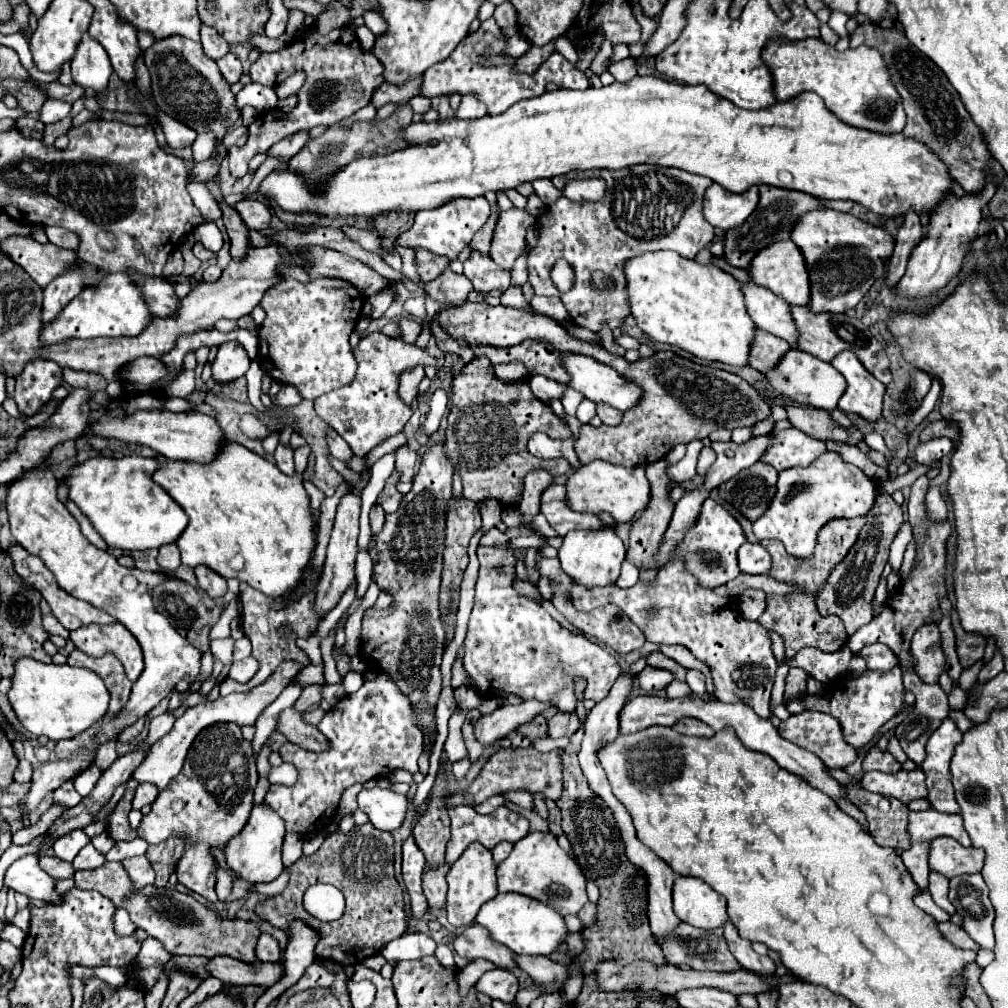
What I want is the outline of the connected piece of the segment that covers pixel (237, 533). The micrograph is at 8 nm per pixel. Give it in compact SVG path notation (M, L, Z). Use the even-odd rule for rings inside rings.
M225 440L217 452L217 456L207 462L181 462L165 458L163 454L155 456L157 470L153 472L153 482L159 484L189 516L189 524L183 534L177 538L177 546L181 550L181 562L185 566L199 566L205 564L219 572L223 578L237 578L247 582L249 586L261 590L271 598L279 598L297 586L303 568L311 558L311 550L315 546L313 534L313 518L309 512L309 498L301 486L303 476L287 476L277 470L275 464L267 462L265 458L253 454L245 446ZM235 552L241 552L245 558L245 566L241 570L229 568L229 558Z

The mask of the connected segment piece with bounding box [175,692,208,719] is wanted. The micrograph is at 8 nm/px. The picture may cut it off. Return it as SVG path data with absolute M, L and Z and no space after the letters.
M199 692L192 693L189 698L185 699L181 706L175 711L175 718L179 718L187 708L193 707L202 702L206 702L208 700L208 694L201 694Z

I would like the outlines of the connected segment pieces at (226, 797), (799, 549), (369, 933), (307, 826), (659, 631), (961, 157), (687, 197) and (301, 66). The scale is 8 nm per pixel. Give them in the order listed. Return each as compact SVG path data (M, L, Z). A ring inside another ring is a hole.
M233 722L207 726L193 740L181 772L169 782L167 790L159 792L151 812L143 816L137 834L147 844L161 844L171 836L181 838L185 852L179 860L179 882L209 902L217 902L217 860L213 850L223 850L245 828L253 808L255 784L253 744L241 736L241 728Z
M827 452L807 468L779 472L777 494L769 510L753 524L753 534L757 536L757 540L781 540L785 550L793 554L793 558L807 560L815 550L817 532L823 522L829 522L831 518L865 516L867 510L871 510L875 496L877 486L865 476L861 468L845 462L837 452ZM785 504L789 504L789 508Z
M363 824L355 826L349 834L331 834L315 854L301 856L289 870L291 880L287 888L281 894L261 902L255 912L281 930L287 928L291 918L301 918L311 928L319 930L323 936L323 942L317 948L319 958L331 958L343 966L359 964L403 934L403 892L393 874L393 838L389 832L381 832L371 824ZM317 882L333 884L343 892L347 908L339 920L321 922L303 908L303 892Z
M377 672L375 678L365 680L357 692L341 698L325 712L319 730L331 744L327 752L315 754L292 742L283 744L278 751L284 762L297 766L299 778L293 786L272 784L264 802L279 812L287 832L299 832L303 836L321 832L333 818L343 790L355 782L387 776L399 768L413 774L419 770L417 758L423 750L423 734L411 722L411 702L407 694L399 690L387 672Z
M671 562L657 572L653 582L637 580L637 584L631 588L617 588L615 584L603 586L603 588L601 586L593 586L593 588L573 586L571 598L573 598L575 608L583 610L583 612L595 610L607 602L615 602L631 618L631 622L639 626L639 630L645 634L645 638L649 642L683 644L693 652L695 658L705 662L711 668L713 682L715 682L715 694L721 702L731 702L731 704L743 702L743 704L751 706L757 716L761 716L761 718L771 716L769 700L771 700L771 688L773 688L773 680L775 680L777 662L771 652L771 642L767 638L767 630L763 626L759 626L759 622L749 622L739 616L737 598L715 596L709 588L697 586L697 582L683 570L683 562Z
M889 18L881 22L859 24L855 36L849 36L849 40L851 40L851 48L867 44L883 54L883 60L891 74L891 82L899 92L907 114L903 136L923 142L947 166L949 176L969 194L981 190L985 162L991 164L991 172L995 174L997 182L1001 182L1005 172L995 160L991 162L991 158L987 156L987 144L983 140L983 132L973 122L961 96L951 86L943 70L935 70L935 64L907 40L899 20Z
M639 164L621 170L573 170L563 176L555 176L551 182L561 190L571 178L591 176L607 180L605 198L599 202L575 204L565 196L559 196L553 206L545 208L545 212L537 218L539 242L529 252L527 266L529 282L537 296L561 298L577 326L597 332L601 322L607 322L611 328L619 328L623 318L629 314L623 278L623 262L627 258L655 250L675 250L685 258L695 258L699 250L711 244L713 226L703 218L701 202L705 188L711 186L713 180L677 168ZM557 258L569 260L575 270L575 284L567 294L559 294L549 278L549 270ZM597 270L617 278L613 288L597 290L591 284L591 274Z
M307 28L301 38L297 38L289 46L285 46L283 50L271 52L271 54L263 52L261 58L251 66L249 76L251 76L251 80L255 80L259 84L273 86L273 82L283 82L299 70L303 70L307 78L305 78L303 88L297 92L297 100L299 100L297 106L287 114L287 120L267 122L267 124L253 122L249 126L249 136L247 136L245 146L241 146L241 148L233 146L227 154L233 176L243 176L247 172L247 162L255 154L267 152L275 142L279 142L287 134L293 134L297 130L311 130L319 124L331 126L337 120L351 116L353 112L357 112L359 108L369 104L375 86L383 84L381 62L373 56L373 52L361 50L361 44L355 38L355 34L351 34L345 28L339 30L335 34L335 38L333 38L333 34L327 34L327 36L319 34L317 28Z

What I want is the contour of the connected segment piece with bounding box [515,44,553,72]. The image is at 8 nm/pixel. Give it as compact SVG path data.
M547 44L547 46L531 46L521 58L519 62L515 64L515 70L519 72L529 72L529 70L535 70L535 66L539 66L539 62L543 62L543 58L547 58L547 54L553 52L553 46Z

